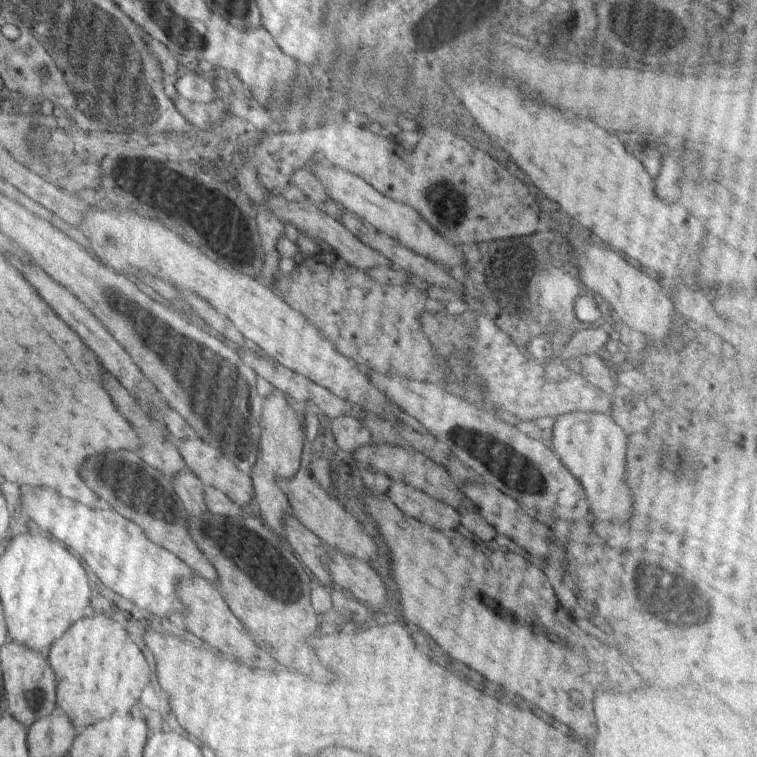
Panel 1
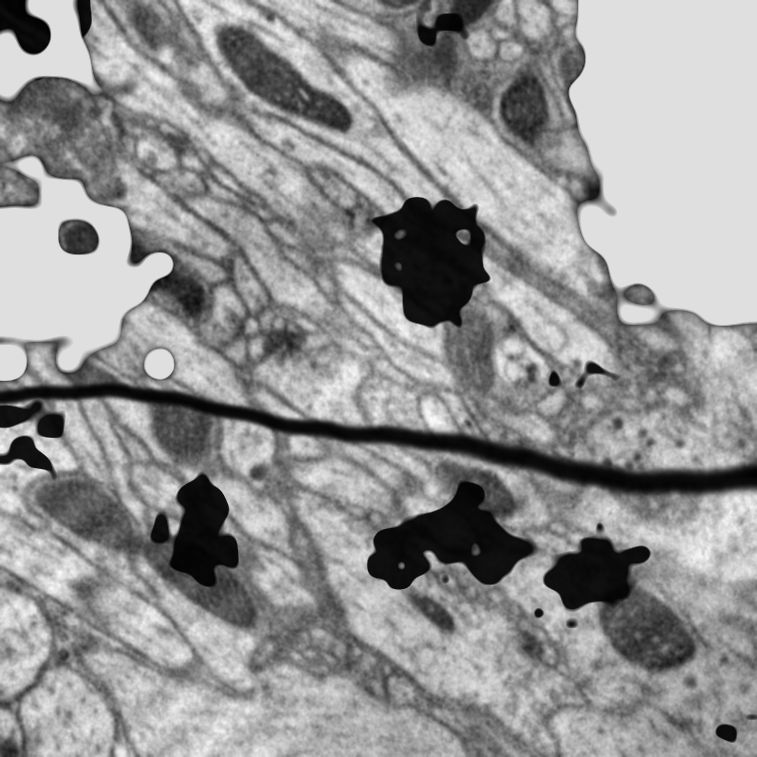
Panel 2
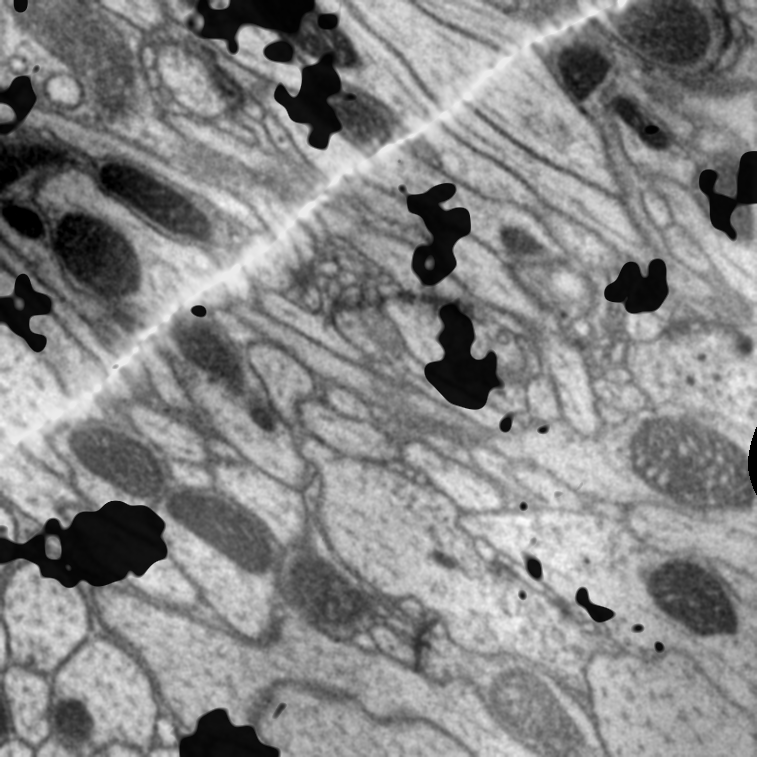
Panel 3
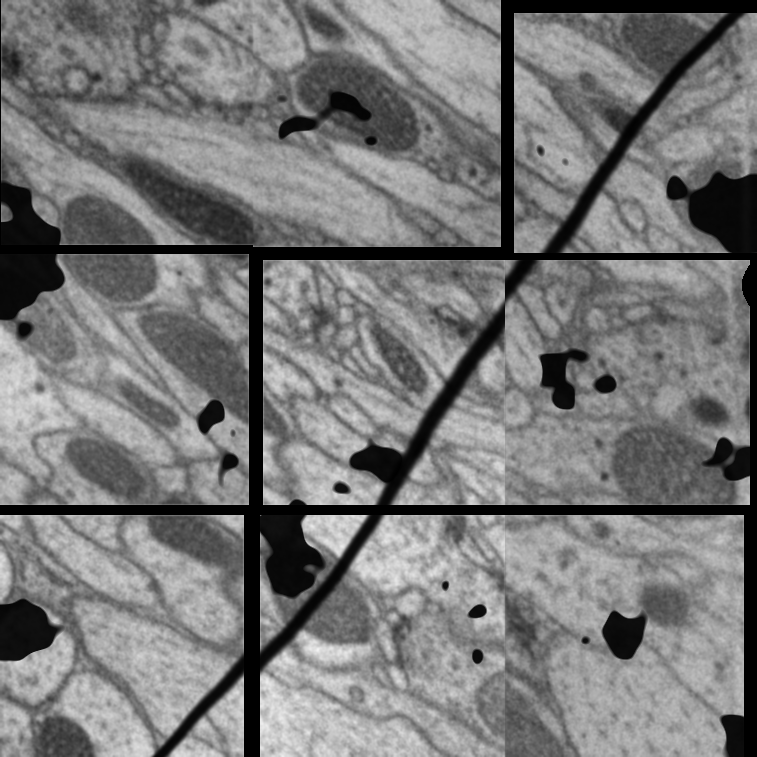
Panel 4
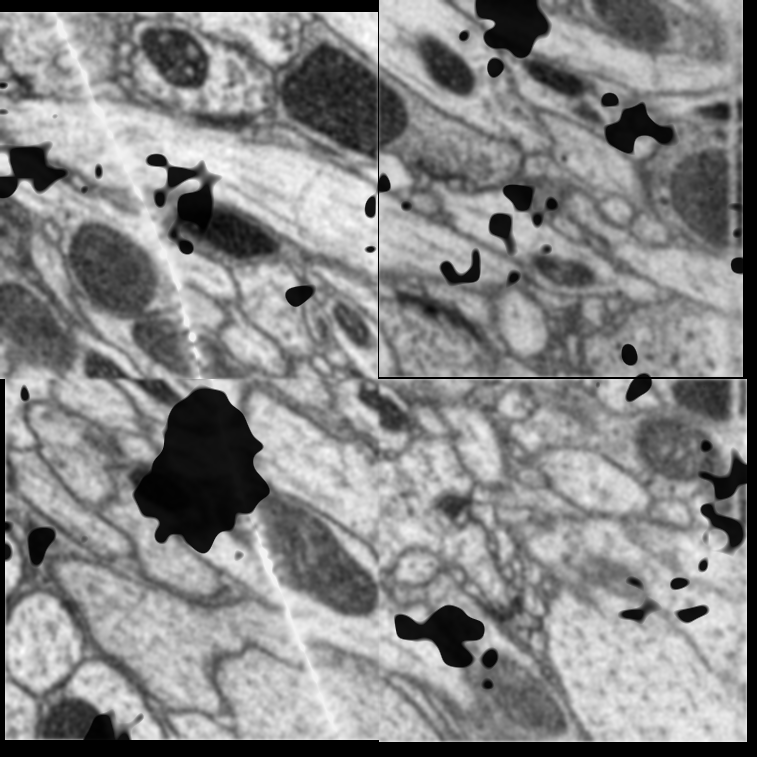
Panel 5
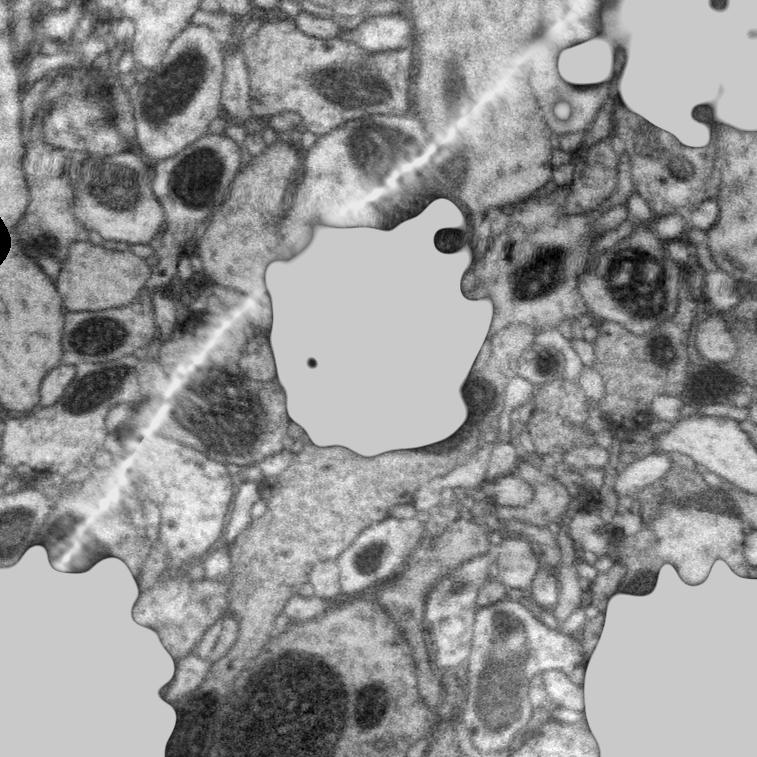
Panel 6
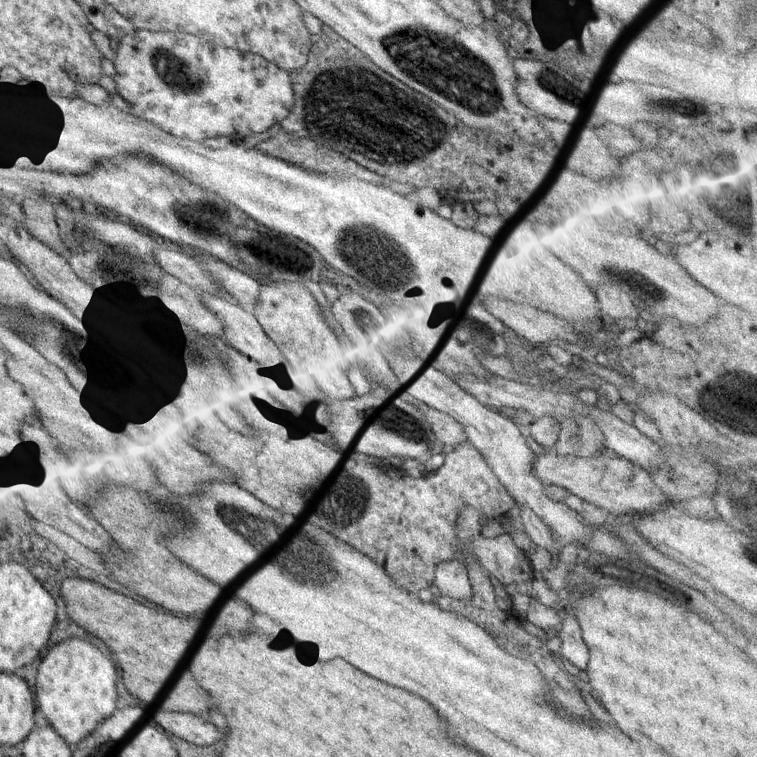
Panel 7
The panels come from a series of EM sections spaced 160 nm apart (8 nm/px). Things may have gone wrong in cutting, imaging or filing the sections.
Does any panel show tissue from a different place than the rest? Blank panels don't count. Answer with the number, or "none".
6

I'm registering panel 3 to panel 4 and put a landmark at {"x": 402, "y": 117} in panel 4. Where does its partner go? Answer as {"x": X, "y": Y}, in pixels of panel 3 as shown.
{"x": 394, "y": 125}

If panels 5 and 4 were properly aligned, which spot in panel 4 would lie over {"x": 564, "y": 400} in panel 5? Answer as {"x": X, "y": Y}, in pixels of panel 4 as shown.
{"x": 559, "y": 419}

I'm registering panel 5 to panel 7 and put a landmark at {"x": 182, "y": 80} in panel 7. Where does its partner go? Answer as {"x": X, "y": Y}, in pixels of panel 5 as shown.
{"x": 174, "y": 67}

